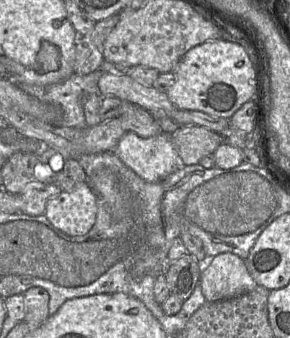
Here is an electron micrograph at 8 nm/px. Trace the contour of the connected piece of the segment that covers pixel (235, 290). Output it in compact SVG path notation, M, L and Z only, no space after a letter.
M220 253L201 271L199 285L207 302L232 298L255 289L258 285L252 278L245 260L233 253Z

